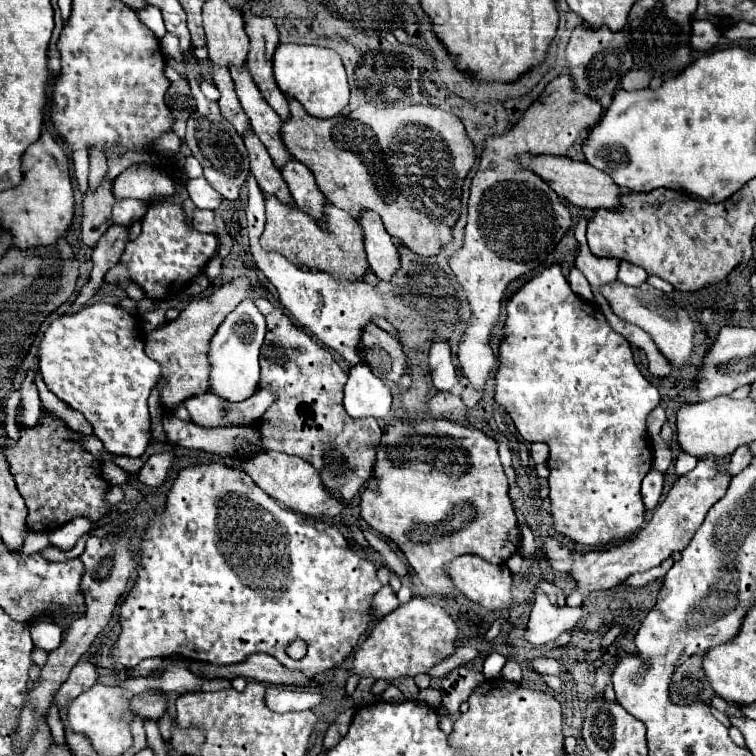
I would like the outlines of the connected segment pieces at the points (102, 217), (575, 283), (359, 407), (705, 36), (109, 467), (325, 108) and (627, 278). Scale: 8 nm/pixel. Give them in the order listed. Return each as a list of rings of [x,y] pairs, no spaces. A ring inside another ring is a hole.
[[[105,177],[101,187],[91,193],[87,191],[83,199],[83,223],[81,223],[81,241],[87,247],[95,247],[103,233],[113,225],[111,221],[111,207],[113,207],[113,193],[111,181]]]
[[[573,266],[570,271],[570,274],[568,276],[568,282],[570,283],[570,287],[575,294],[579,295],[586,301],[594,301],[594,296],[588,281],[575,266]]]
[[[365,363],[353,365],[349,369],[349,379],[345,383],[345,411],[353,419],[361,417],[375,417],[379,423],[389,421],[391,413],[391,391],[389,387],[371,373]]]
[[[693,21],[691,23],[691,45],[697,51],[709,51],[719,39],[719,31],[709,21]]]
[[[113,461],[103,463],[103,477],[111,483],[111,485],[125,485],[129,481],[129,473],[123,471],[121,467],[117,467]]]
[[[279,45],[273,55],[273,75],[281,93],[297,99],[309,115],[317,119],[331,119],[349,103],[349,83],[341,57],[333,49],[315,45]]]
[[[621,261],[621,267],[619,267],[619,281],[623,283],[643,283],[647,279],[647,273],[645,269],[637,267],[637,265],[631,265],[627,261]]]

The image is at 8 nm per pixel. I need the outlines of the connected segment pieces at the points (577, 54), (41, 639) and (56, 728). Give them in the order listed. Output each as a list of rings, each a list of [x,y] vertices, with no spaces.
[[[587,25],[575,27],[565,49],[569,75],[575,81],[575,89],[595,99],[601,99],[603,95],[613,95],[617,83],[633,65],[633,55],[627,49],[627,41],[629,41],[629,31],[613,33],[609,27],[599,27],[599,29],[591,29]]]
[[[47,621],[33,623],[31,625],[31,637],[33,637],[35,647],[45,649],[47,653],[51,653],[61,643],[61,625],[47,623]]]
[[[53,703],[51,705],[51,711],[47,715],[47,725],[51,729],[51,735],[53,735],[53,741],[57,743],[65,743],[65,735],[63,735],[63,723],[59,719],[59,711],[57,711],[57,705]]]

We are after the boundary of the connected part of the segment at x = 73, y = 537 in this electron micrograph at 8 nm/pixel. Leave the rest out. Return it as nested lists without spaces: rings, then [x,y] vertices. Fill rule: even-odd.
[[[77,517],[65,525],[61,525],[59,529],[51,531],[49,533],[49,541],[55,543],[55,547],[63,547],[63,551],[67,547],[73,547],[81,535],[89,533],[93,529],[93,523],[89,519],[83,519],[83,517]]]

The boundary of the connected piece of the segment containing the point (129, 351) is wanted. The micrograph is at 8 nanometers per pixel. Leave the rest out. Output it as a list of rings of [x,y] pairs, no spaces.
[[[95,303],[75,315],[57,317],[39,345],[39,369],[47,387],[85,415],[115,457],[141,457],[151,439],[147,399],[159,381],[161,365],[145,355],[137,319],[119,305]]]

